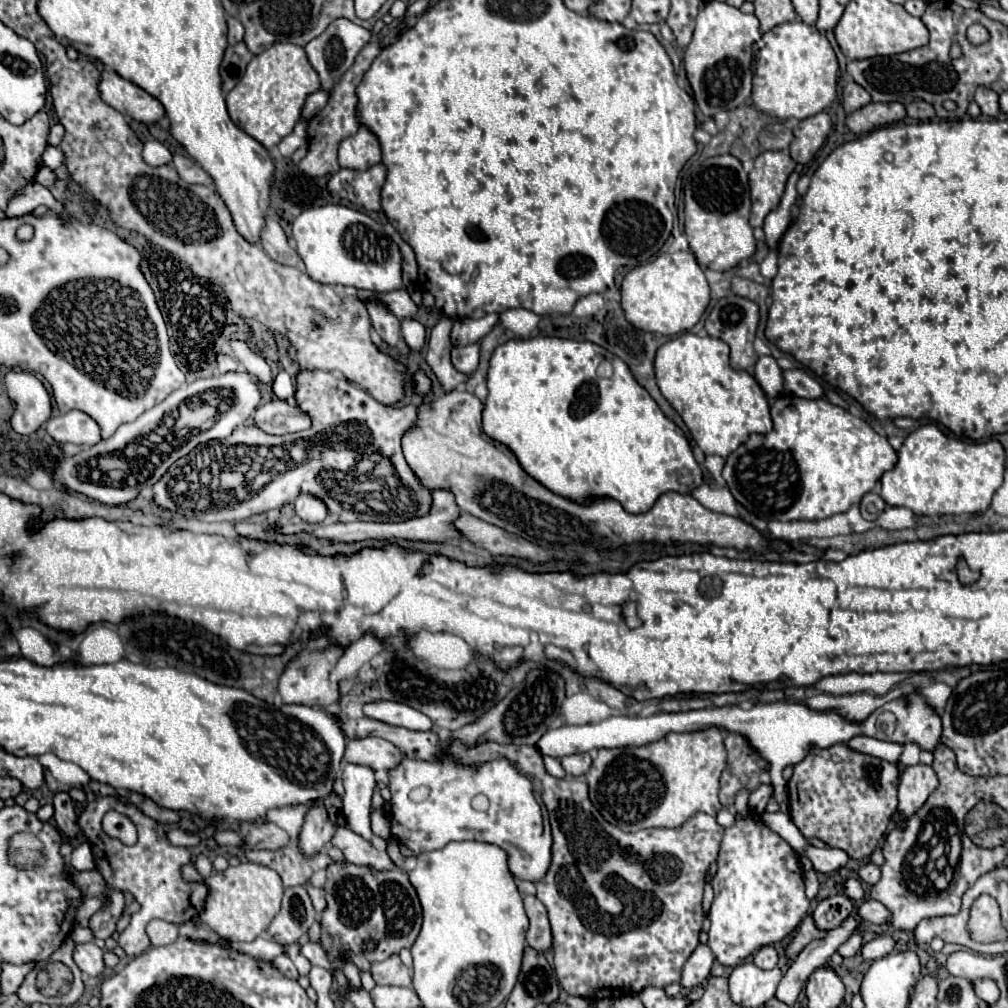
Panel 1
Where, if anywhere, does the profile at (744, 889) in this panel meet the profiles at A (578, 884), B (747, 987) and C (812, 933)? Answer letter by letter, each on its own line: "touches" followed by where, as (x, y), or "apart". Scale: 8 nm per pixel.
A: touches (720, 844)
B: touches (740, 963)
C: touches (802, 919)

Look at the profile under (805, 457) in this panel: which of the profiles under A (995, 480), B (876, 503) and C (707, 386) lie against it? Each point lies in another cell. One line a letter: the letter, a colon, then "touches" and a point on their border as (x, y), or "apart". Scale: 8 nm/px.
A: touches (891, 468)
B: touches (865, 494)
C: touches (757, 433)

